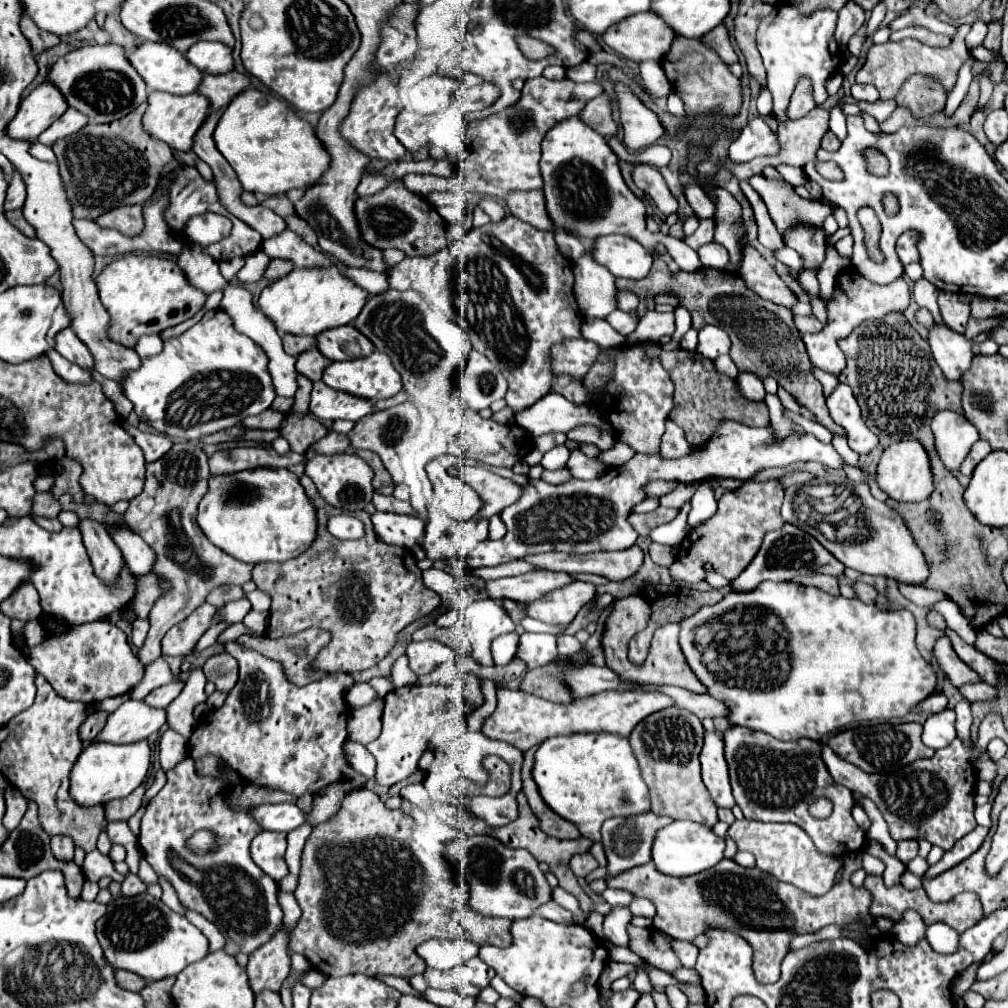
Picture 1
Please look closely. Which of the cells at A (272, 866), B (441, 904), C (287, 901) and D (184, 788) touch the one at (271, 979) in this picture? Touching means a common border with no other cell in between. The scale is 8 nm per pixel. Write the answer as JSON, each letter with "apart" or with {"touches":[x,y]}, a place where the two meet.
{"A":"apart","B":{"touches":[287,945]},"C":{"touches":[285,930]},"D":{"touches":[266,942]}}

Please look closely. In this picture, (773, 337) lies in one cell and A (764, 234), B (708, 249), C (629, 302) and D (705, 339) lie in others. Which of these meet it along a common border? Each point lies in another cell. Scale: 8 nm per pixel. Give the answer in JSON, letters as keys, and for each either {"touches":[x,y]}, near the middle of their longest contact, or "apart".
{"A":"apart","B":{"touches":[713,267]},"C":{"touches":[630,291]},"D":{"touches":[721,329]}}

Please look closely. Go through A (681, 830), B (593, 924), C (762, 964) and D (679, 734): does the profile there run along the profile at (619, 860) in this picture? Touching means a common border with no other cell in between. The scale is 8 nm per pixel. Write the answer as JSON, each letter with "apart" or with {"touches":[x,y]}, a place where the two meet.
{"A":{"touches":[654,837]},"B":"apart","C":{"touches":[631,868]},"D":{"touches":[662,815]}}

